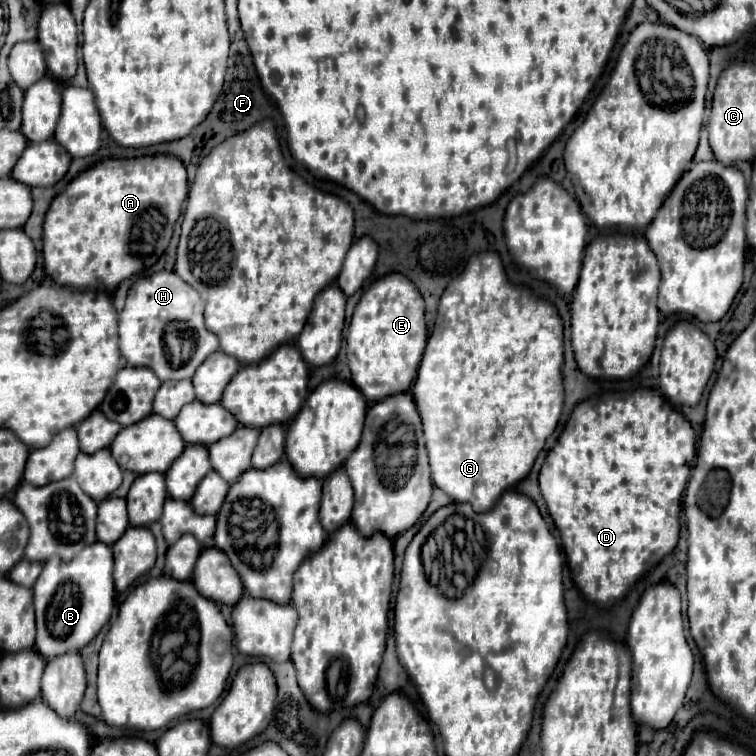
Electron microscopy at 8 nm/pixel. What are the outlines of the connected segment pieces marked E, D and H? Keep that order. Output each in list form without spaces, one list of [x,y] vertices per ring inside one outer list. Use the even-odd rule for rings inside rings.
[[[390,272],[374,280],[354,308],[346,340],[352,382],[368,402],[406,392],[416,378],[428,340],[424,298],[416,284],[400,272]]]
[[[638,388],[626,396],[617,394],[619,392],[606,393],[606,401],[602,401],[601,397],[591,400],[584,400],[580,404],[576,404],[576,408],[572,410],[564,432],[560,434],[556,446],[548,452],[542,468],[540,468],[540,490],[542,496],[546,500],[548,512],[554,518],[554,524],[560,532],[562,538],[562,546],[564,552],[568,556],[568,564],[572,570],[572,578],[578,584],[578,588],[596,604],[600,606],[610,606],[614,604],[614,600],[622,598],[628,590],[630,584],[634,584],[646,570],[650,570],[652,566],[656,566],[666,554],[670,554],[678,542],[678,530],[680,530],[680,504],[682,504],[682,494],[686,488],[686,482],[690,478],[692,472],[692,464],[694,464],[694,454],[696,454],[696,436],[694,436],[694,428],[690,426],[690,422],[656,390],[650,388]]]
[[[160,270],[154,272],[152,276],[146,278],[138,278],[132,288],[128,290],[128,298],[126,298],[126,306],[120,314],[120,350],[122,356],[126,358],[126,362],[130,366],[148,366],[156,372],[156,376],[164,382],[164,380],[184,380],[184,378],[192,378],[196,368],[212,354],[220,348],[220,344],[216,342],[216,336],[206,330],[204,320],[198,320],[194,314],[194,306],[198,302],[198,294],[196,290],[192,290],[192,286],[188,286],[176,272],[172,270]],[[164,320],[188,320],[190,328],[196,332],[196,350],[192,352],[190,360],[184,366],[172,366],[164,354]]]

